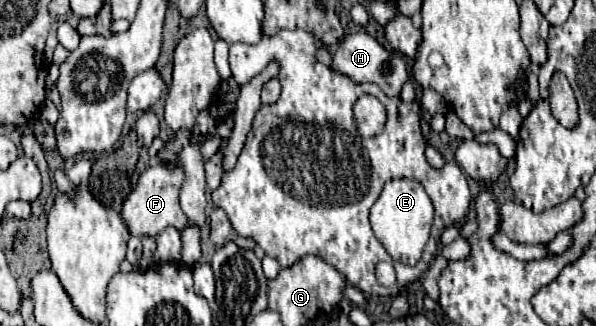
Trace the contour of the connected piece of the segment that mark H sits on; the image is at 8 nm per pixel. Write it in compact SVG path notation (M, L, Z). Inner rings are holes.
M360 30L356 34L348 34L340 44L338 50L332 56L332 70L338 74L348 76L354 84L364 84L364 82L372 82L376 86L380 86L380 90L394 98L400 96L400 90L404 86L404 82L408 80L408 70L406 64L402 60L400 54L394 52L386 52L376 38L372 38L366 30Z

